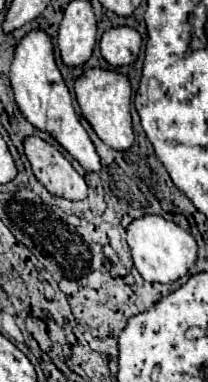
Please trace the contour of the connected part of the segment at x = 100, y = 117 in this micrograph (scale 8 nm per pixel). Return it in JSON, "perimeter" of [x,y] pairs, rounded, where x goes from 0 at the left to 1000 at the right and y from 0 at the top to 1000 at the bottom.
{"perimeter":[[[423,178],[423,183],[404,183],[394,199],[365,204],[356,241],[365,241],[365,262],[385,272],[394,304],[433,319],[433,330],[452,335],[452,346],[510,382],[529,382],[548,393],[606,393],[635,382],[635,372],[644,372],[635,309],[625,309],[635,230],[596,194],[577,194],[558,183]]]}

